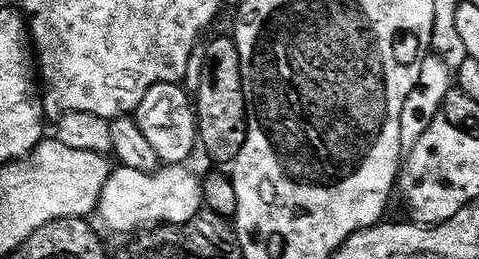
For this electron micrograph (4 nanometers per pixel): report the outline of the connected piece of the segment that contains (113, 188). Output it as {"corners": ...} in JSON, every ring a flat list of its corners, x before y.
{"corners":[[169,165,157,169,155,173,143,173,123,167,115,168,102,191,102,199,98,210,101,217,116,233,139,234,149,227,158,225,185,225,188,221,195,221,201,216,200,209,205,208,204,187,201,178,195,177,184,165]]}

